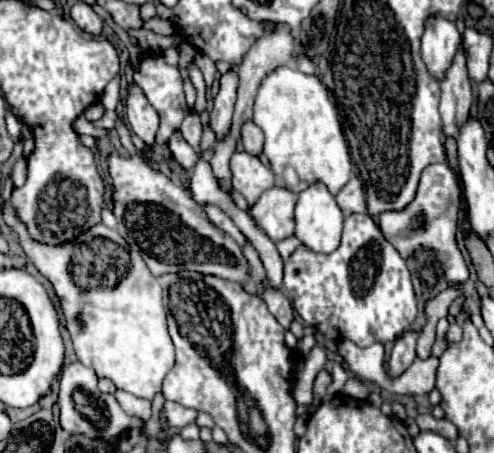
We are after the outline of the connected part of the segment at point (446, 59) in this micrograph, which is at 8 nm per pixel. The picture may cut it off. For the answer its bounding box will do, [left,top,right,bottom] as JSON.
[422,18,460,82]

